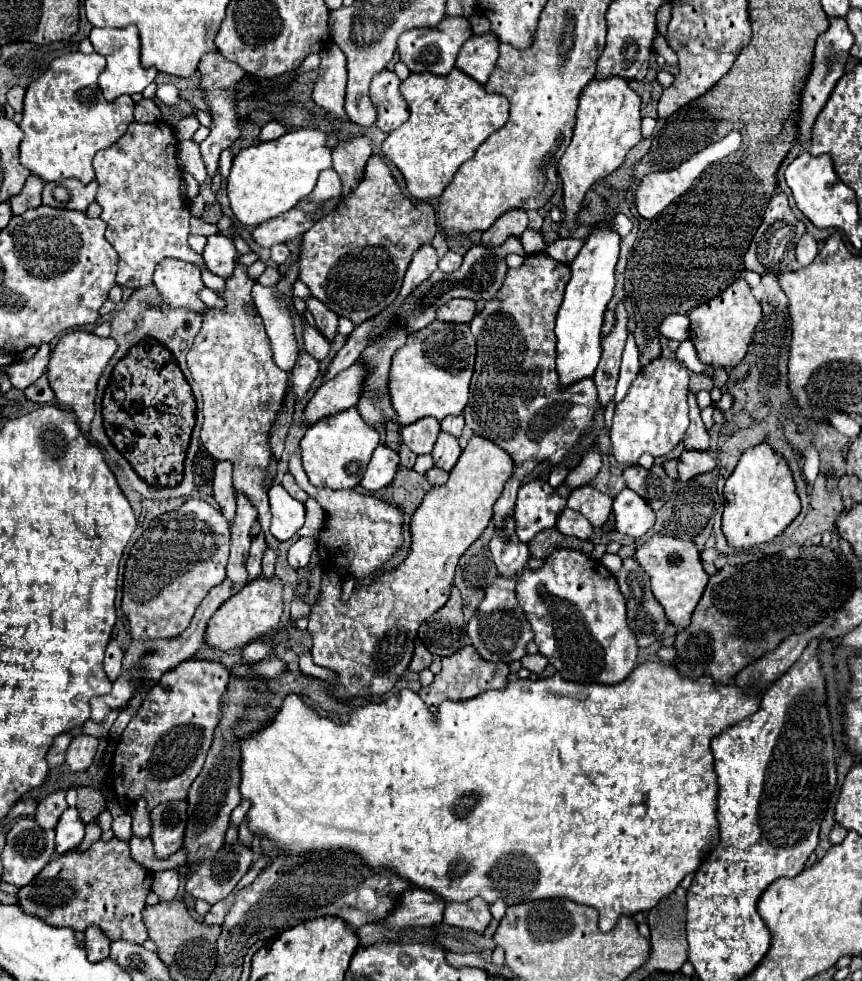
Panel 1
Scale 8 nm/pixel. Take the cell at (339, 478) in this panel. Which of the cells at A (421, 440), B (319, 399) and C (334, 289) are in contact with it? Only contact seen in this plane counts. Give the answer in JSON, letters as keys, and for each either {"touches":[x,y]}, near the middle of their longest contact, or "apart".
{"A":"apart","B":{"touches":[330,415]},"C":"apart"}

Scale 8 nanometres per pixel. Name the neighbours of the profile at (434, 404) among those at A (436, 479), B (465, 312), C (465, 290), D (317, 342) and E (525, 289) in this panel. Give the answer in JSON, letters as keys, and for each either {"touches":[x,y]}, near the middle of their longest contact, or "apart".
{"A":"apart","B":{"touches":[451,322]},"C":{"touches":[423,327]},"D":"apart","E":{"touches":[473,368]}}

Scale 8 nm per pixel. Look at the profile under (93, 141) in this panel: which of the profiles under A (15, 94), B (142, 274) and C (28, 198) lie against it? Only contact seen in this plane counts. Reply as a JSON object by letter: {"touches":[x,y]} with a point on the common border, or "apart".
{"A":{"touches":[23,100]},"B":{"touches":[107,147]},"C":{"touches":[38,176]}}

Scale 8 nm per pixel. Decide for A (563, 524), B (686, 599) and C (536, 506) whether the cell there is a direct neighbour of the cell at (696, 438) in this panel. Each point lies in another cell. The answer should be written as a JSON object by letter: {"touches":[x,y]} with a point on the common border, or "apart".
{"A":"apart","B":"apart","C":"apart"}

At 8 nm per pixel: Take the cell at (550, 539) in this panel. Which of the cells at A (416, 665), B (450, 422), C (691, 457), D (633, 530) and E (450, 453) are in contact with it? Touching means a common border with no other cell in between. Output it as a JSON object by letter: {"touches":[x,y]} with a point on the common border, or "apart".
{"A":"apart","B":"apart","C":"apart","D":"apart","E":"apart"}

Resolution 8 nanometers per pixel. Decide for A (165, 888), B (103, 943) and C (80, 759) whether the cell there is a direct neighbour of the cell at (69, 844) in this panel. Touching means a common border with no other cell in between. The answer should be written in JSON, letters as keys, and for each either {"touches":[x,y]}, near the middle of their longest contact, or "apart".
{"A":"apart","B":"apart","C":"apart"}

